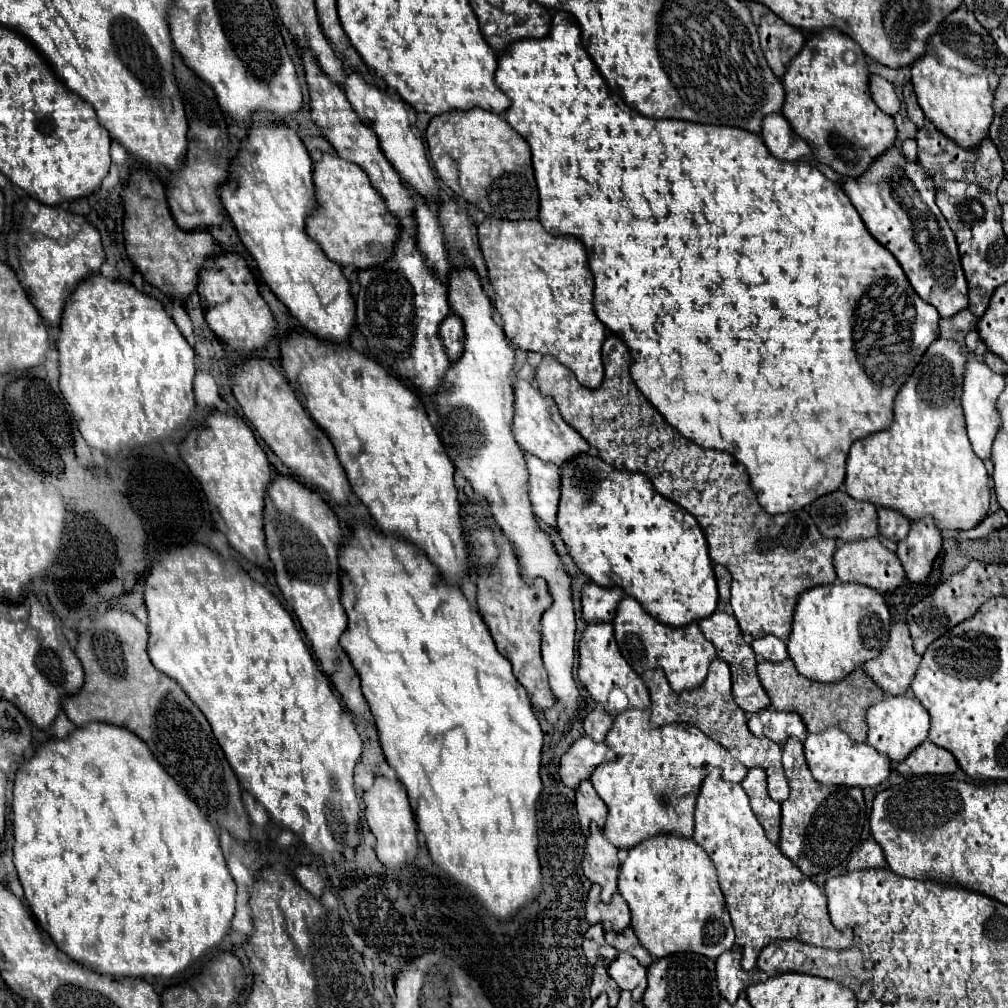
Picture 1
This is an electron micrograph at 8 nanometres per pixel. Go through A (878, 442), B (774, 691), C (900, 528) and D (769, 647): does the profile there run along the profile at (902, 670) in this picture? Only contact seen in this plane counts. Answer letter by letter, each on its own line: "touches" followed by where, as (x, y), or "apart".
A: apart
B: touches (873, 680)
C: apart
D: apart

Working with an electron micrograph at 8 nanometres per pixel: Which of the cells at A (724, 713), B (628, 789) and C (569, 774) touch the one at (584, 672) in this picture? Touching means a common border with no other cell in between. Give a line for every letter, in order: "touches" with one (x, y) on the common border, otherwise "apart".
A: touches (647, 690)
B: touches (639, 708)
C: apart

